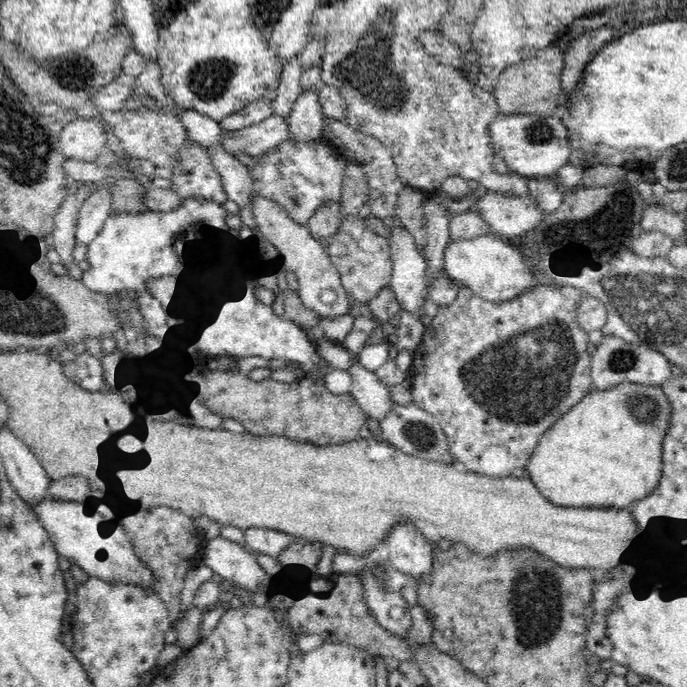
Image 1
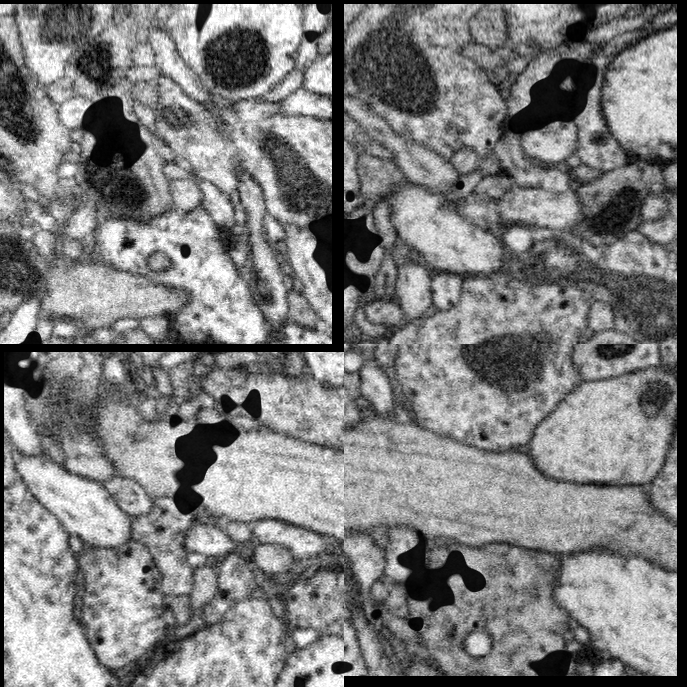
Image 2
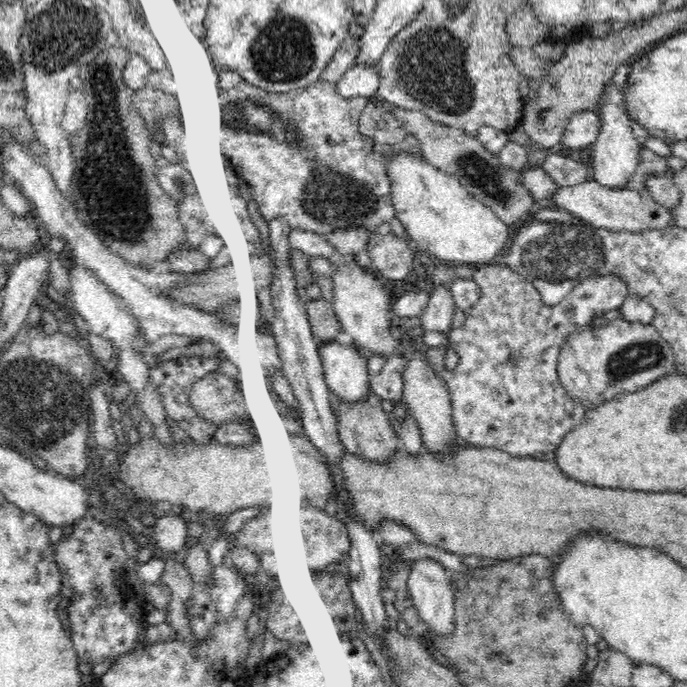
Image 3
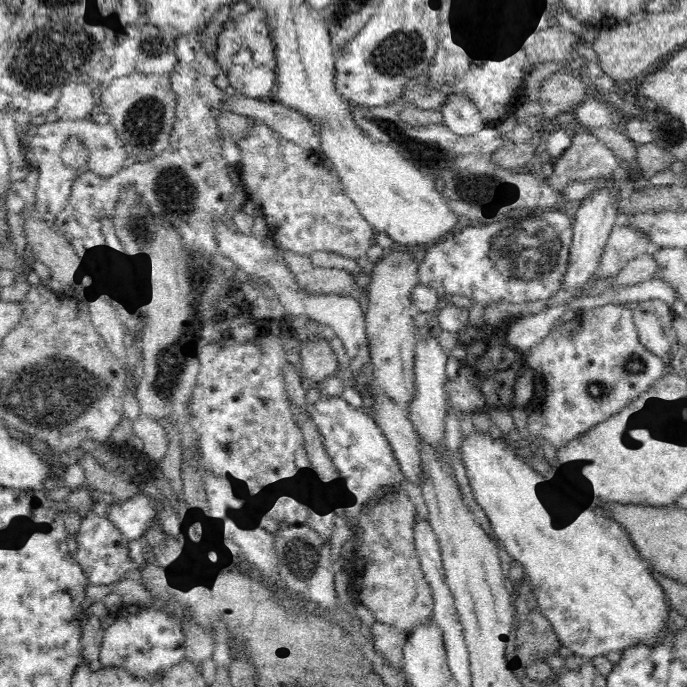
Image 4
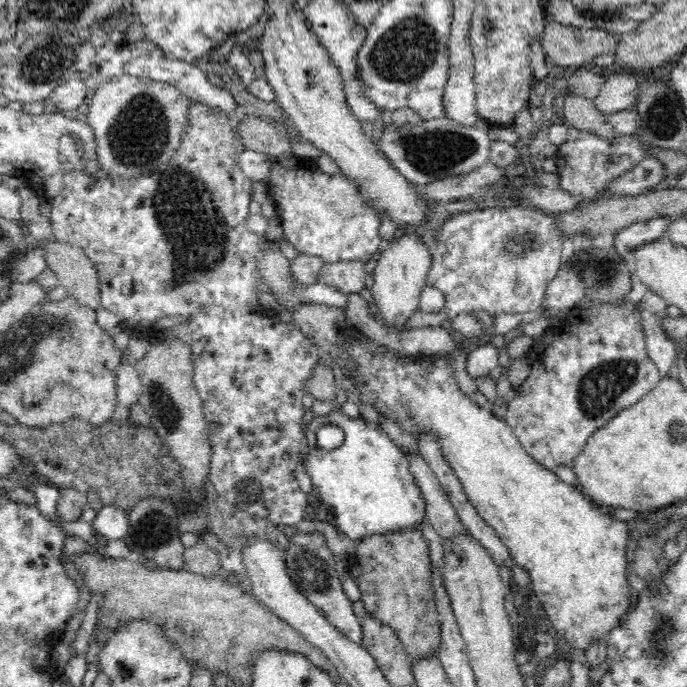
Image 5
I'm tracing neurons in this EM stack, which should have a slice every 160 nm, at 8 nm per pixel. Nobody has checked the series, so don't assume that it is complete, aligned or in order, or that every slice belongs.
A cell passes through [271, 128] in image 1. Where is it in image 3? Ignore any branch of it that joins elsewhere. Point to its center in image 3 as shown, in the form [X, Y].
[363, 81]

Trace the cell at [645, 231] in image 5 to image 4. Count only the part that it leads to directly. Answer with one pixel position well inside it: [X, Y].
[625, 242]

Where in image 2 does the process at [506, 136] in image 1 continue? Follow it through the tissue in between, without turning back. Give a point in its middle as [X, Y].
[553, 142]

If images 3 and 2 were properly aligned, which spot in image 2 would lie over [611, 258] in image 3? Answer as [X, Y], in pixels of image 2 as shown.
[586, 265]

